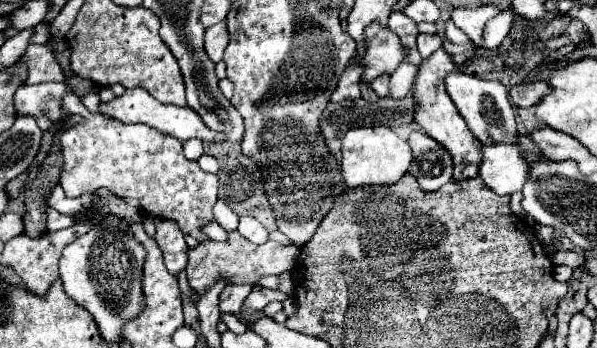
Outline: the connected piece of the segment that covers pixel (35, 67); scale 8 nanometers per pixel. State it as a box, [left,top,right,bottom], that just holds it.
[19,46,65,84]

